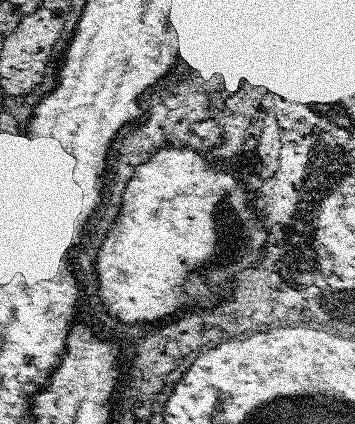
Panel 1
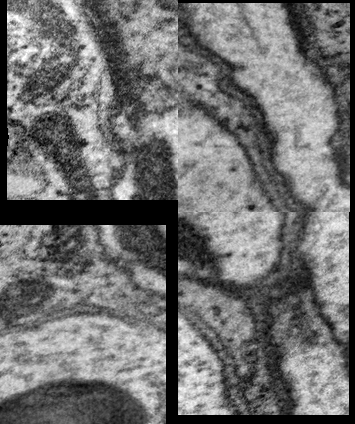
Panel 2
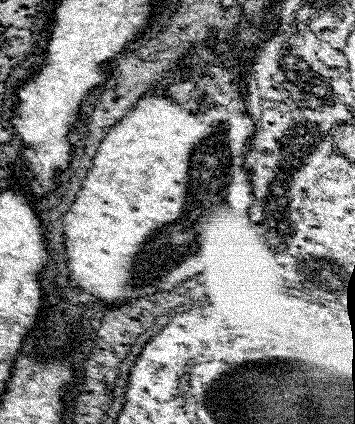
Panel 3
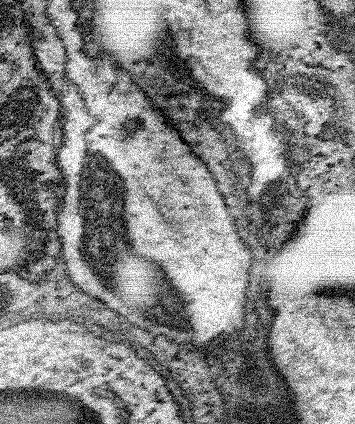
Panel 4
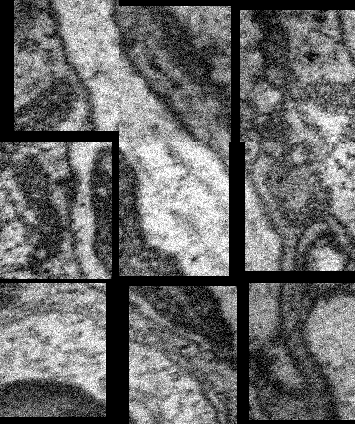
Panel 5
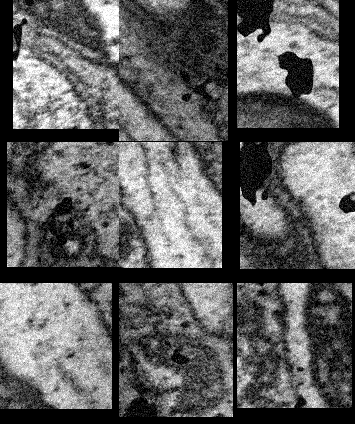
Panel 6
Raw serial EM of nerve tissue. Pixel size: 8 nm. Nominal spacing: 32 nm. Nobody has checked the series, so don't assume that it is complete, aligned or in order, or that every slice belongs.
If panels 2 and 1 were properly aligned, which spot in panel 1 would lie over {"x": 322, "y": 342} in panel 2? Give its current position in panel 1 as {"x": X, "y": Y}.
{"x": 60, "y": 392}

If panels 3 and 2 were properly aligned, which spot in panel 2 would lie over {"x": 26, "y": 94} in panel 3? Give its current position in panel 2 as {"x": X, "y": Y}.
{"x": 319, "y": 95}

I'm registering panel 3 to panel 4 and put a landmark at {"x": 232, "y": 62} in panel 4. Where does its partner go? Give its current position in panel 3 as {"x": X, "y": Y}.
{"x": 85, "y": 24}

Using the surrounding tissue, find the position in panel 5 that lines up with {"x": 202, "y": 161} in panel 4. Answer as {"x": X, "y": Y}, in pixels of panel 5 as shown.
{"x": 214, "y": 153}

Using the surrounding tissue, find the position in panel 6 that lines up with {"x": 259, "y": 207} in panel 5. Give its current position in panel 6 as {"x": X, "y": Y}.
{"x": 100, "y": 336}

